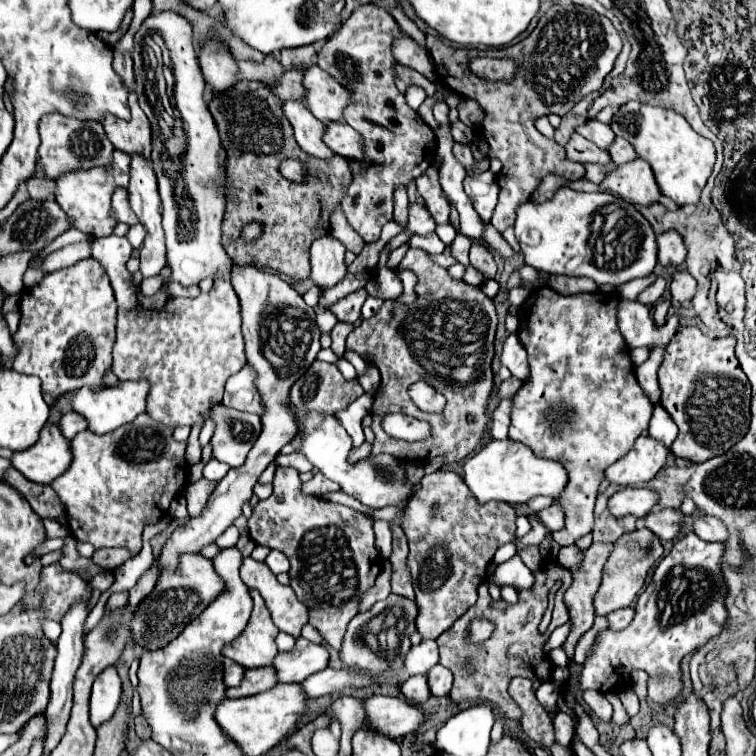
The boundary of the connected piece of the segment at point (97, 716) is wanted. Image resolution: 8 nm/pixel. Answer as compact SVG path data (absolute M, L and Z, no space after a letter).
M107 667L93 683L91 701L89 701L89 715L91 725L99 727L107 719L113 717L121 697L121 679L115 667Z

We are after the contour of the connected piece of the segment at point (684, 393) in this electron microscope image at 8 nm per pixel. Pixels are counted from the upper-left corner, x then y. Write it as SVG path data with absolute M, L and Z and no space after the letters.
M683 327L675 333L671 343L665 347L665 357L659 367L659 387L661 387L661 405L671 415L679 427L679 435L671 445L675 457L689 461L707 461L711 457L723 455L729 451L749 429L749 399L751 387L749 381L735 357L735 339L709 339L701 333L699 327Z

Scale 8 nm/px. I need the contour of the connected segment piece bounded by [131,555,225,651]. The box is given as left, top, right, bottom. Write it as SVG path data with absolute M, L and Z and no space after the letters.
M183 555L179 559L179 569L175 573L161 573L153 593L137 607L131 619L133 639L143 649L161 649L171 639L175 639L191 619L199 617L207 605L225 591L223 579L217 575L213 561L203 555Z

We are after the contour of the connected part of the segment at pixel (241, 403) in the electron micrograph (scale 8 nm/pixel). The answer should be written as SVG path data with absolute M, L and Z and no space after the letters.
M245 363L241 371L237 371L235 375L231 375L227 379L223 403L227 407L239 409L239 411L257 413L259 417L265 413L261 395L259 395L257 387L255 387L255 371L253 371L253 367L249 363Z

